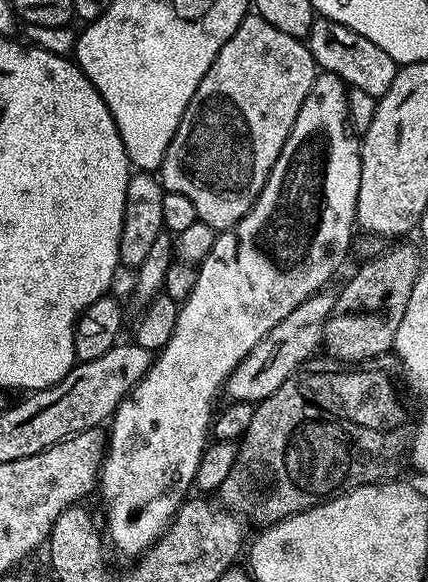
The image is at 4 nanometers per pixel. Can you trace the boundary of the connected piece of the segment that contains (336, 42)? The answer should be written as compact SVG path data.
M316 16L309 35L305 38L305 44L322 72L335 73L343 80L344 85L365 91L376 99L389 91L400 68L386 51L377 47L377 43L372 43L370 39L365 39L365 35L357 35L357 31L328 17Z

